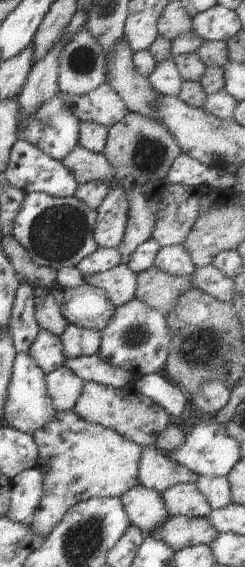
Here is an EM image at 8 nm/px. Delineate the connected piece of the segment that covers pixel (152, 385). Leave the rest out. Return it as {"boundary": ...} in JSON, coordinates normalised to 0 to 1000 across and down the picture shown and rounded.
{"boundary":[[[661,656],[596,660],[576,668],[547,670],[539,677],[571,698],[592,697],[657,714],[714,743],[755,725],[763,697],[735,688],[731,681],[686,672]]]}

